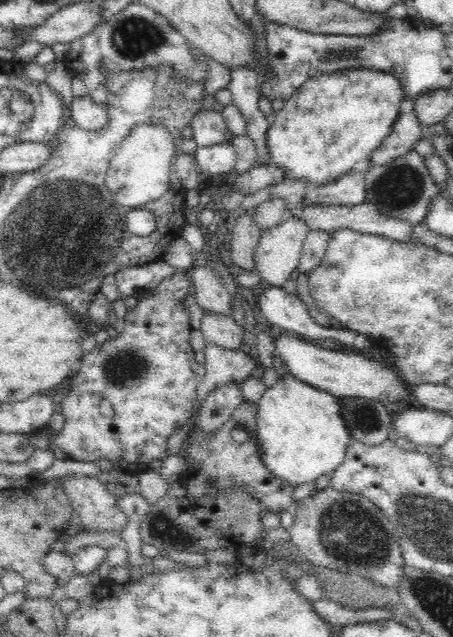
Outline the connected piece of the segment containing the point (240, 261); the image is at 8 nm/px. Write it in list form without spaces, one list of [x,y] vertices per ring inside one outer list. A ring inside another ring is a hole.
[[[242,209],[243,215],[236,219],[230,238],[233,269],[244,269],[257,273],[254,262],[254,251],[257,247],[262,230],[253,220],[253,212]]]

